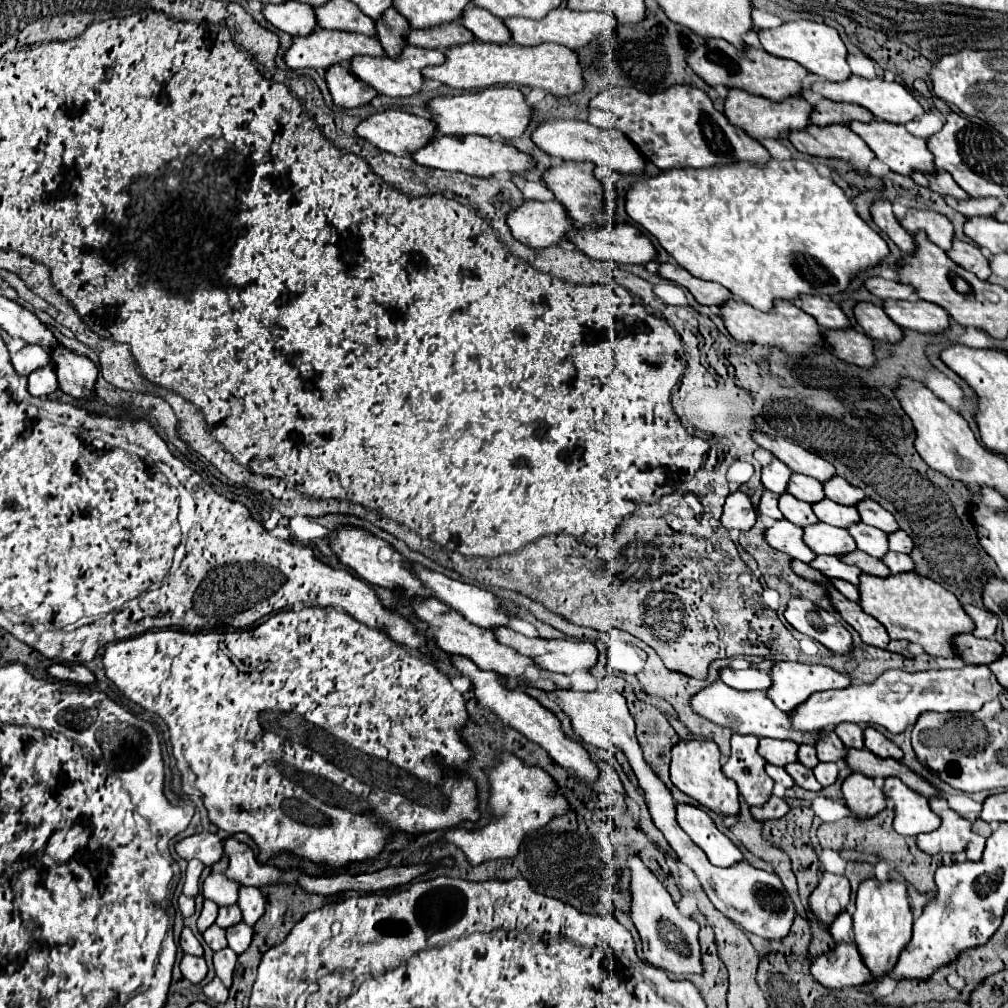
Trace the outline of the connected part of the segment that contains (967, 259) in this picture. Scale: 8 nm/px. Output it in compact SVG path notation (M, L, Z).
M955 238L951 250L947 250L947 256L949 256L955 264L959 264L959 266L963 266L965 270L973 272L973 274L975 274L977 278L981 278L981 280L987 280L989 274L991 274L991 268L989 268L987 258L981 254L981 250L979 250L977 246L973 246L973 244L969 244L969 242L963 242L963 240L957 240L957 238Z

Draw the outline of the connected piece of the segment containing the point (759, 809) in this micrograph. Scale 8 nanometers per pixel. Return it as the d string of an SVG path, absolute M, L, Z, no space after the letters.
M771 796L763 806L751 806L751 814L755 814L755 818L759 818L761 822L771 818L783 818L789 810L791 806L785 802L785 798L777 796Z

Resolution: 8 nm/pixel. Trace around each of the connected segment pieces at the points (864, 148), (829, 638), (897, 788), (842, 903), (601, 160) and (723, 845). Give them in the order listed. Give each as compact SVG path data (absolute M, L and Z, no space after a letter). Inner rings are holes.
M809 124L805 130L791 130L789 140L799 152L847 160L857 166L861 174L867 172L869 162L875 158L869 146L855 132L851 132L849 126L843 124Z
M791 598L785 608L785 620L805 636L821 642L837 654L851 652L851 634L827 610L805 598Z
M885 778L885 794L895 810L895 830L905 836L917 836L937 830L941 818L929 808L929 798L907 788L899 778Z
M823 872L819 886L813 890L809 904L819 922L831 924L849 904L849 880L841 874Z
M549 118L533 130L531 140L543 152L559 160L587 160L587 162L593 162L595 166L609 166L611 170L617 170L623 174L639 174L643 172L643 166L645 166L639 150L635 150L633 142L627 136L623 136L619 130L603 130L583 120Z
M677 804L677 822L685 834L705 852L713 866L729 868L737 862L743 862L741 850L715 826L705 810L689 804Z

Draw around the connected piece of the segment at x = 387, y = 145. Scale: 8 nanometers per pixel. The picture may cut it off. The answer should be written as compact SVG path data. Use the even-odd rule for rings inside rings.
M383 110L359 122L355 132L367 142L379 146L379 150L391 154L411 154L433 138L435 124L403 110Z

